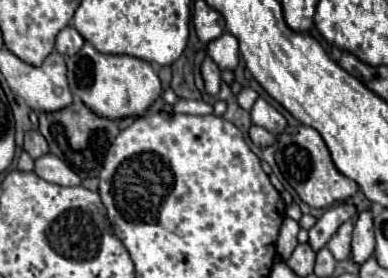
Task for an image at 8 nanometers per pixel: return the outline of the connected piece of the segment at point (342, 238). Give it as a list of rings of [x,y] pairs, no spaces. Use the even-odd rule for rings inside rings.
[[[350,221],[342,223],[340,229],[332,235],[332,239],[328,241],[328,249],[332,251],[332,255],[338,259],[338,261],[344,261],[348,259],[350,255],[350,239],[352,239],[352,229],[354,225]]]

